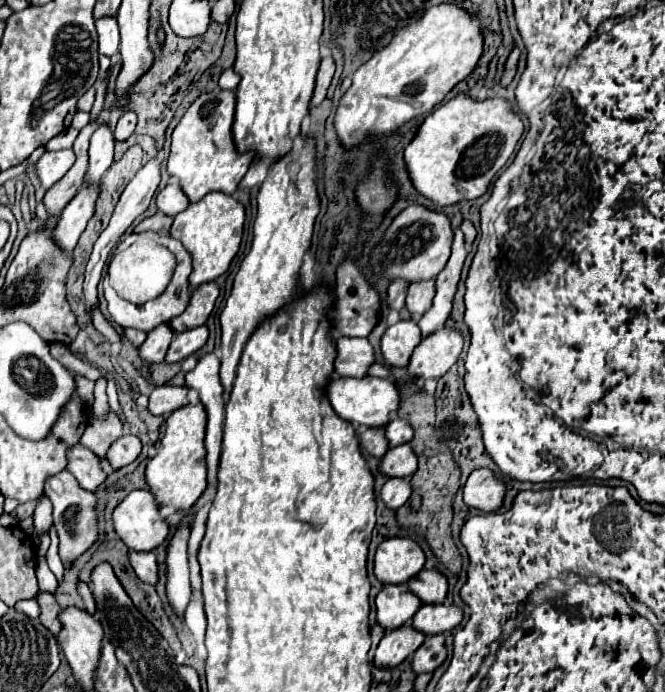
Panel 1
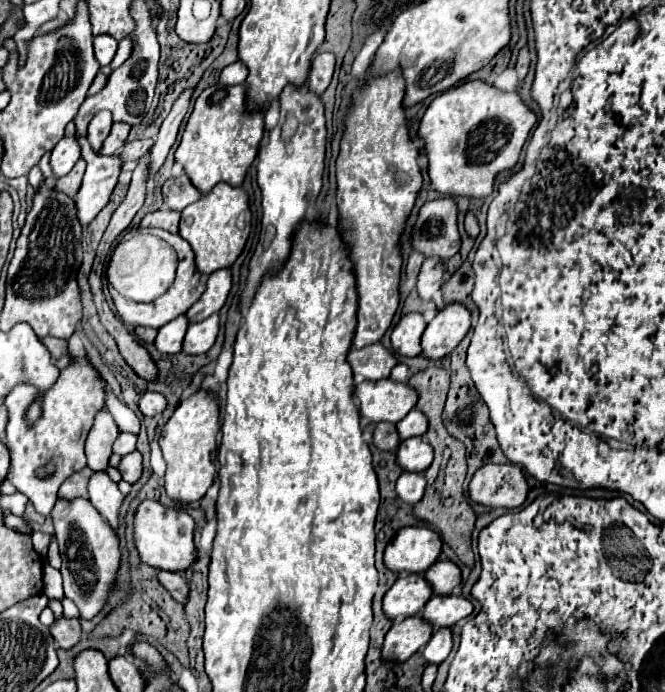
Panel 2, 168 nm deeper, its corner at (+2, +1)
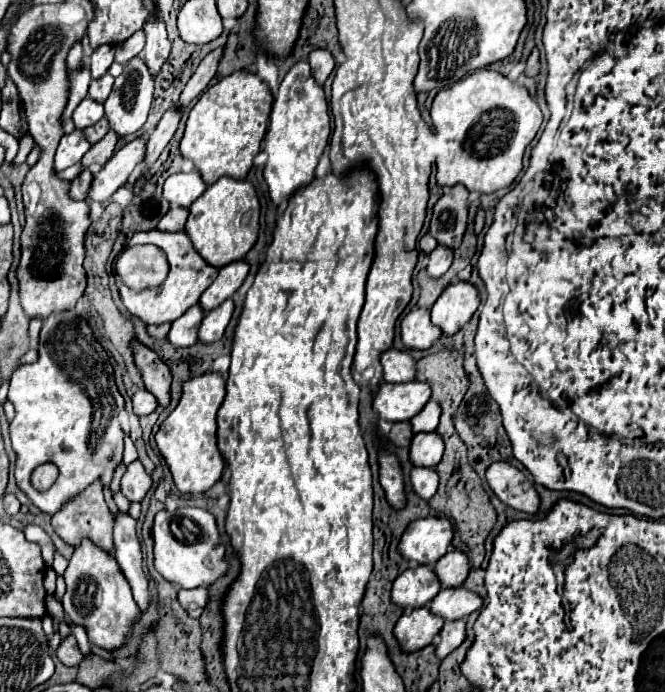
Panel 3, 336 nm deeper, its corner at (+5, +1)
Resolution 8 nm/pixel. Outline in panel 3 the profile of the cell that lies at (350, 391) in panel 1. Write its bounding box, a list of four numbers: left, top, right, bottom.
[372,382,430,422]

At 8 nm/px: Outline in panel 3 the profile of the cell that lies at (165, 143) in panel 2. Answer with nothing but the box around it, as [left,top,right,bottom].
[176,48,222,110]

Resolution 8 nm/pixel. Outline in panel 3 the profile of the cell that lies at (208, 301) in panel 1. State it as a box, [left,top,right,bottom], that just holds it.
[198,260,248,312]

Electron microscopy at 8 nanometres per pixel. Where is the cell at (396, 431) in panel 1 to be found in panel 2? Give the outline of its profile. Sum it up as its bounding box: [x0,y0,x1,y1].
[397,408,429,440]

